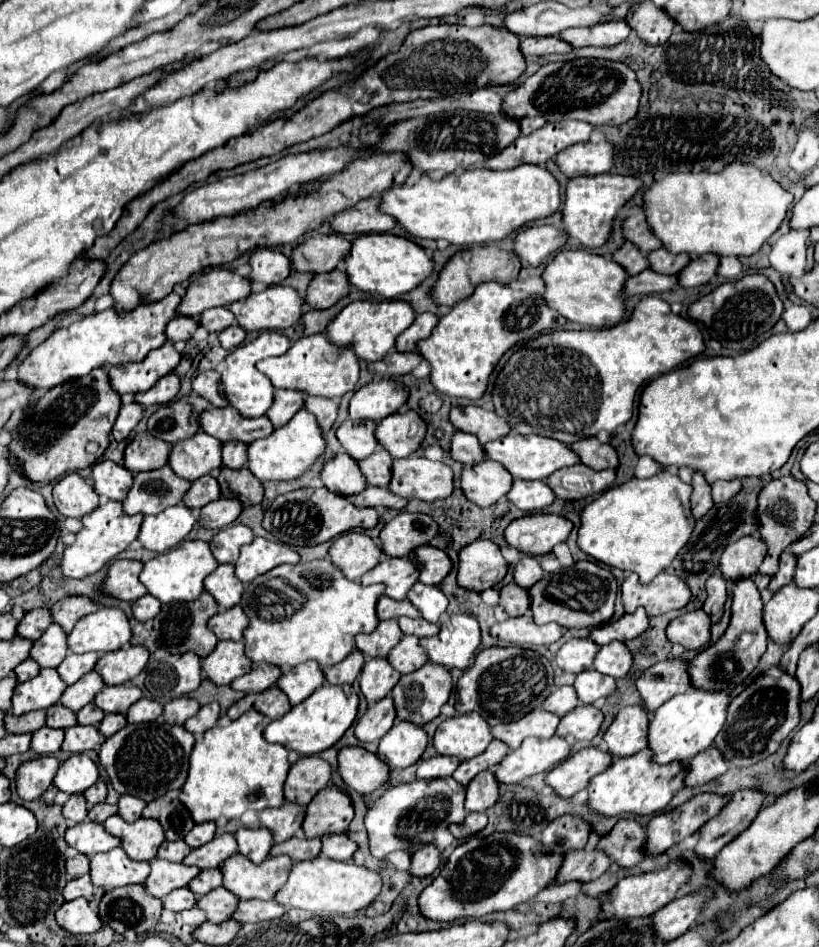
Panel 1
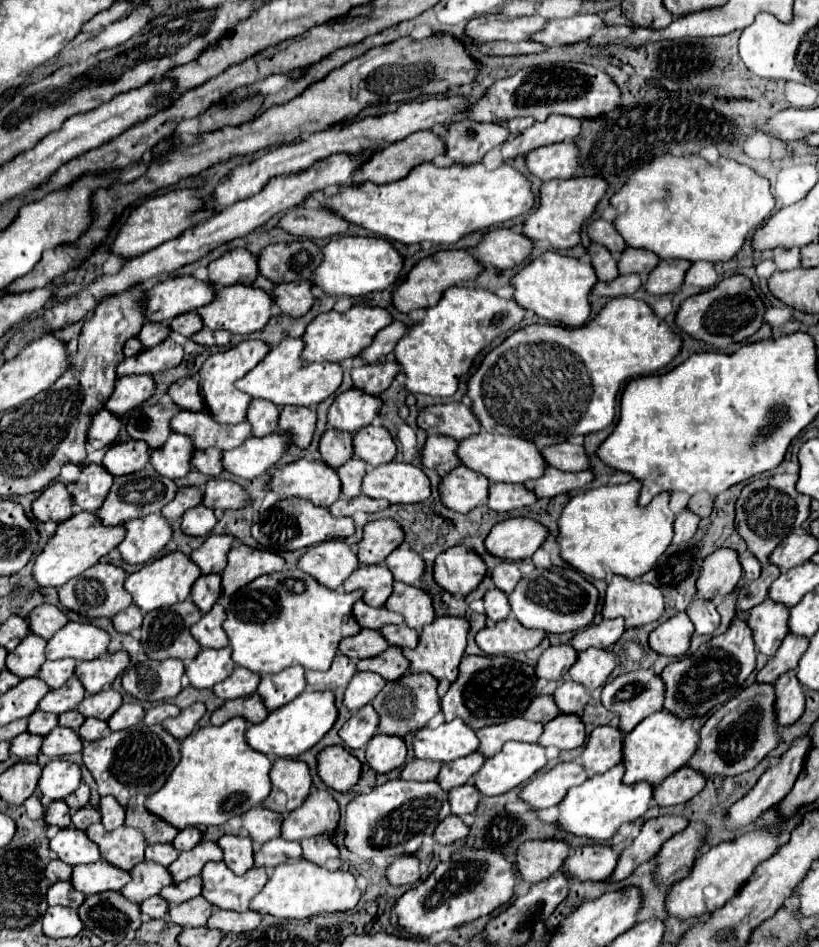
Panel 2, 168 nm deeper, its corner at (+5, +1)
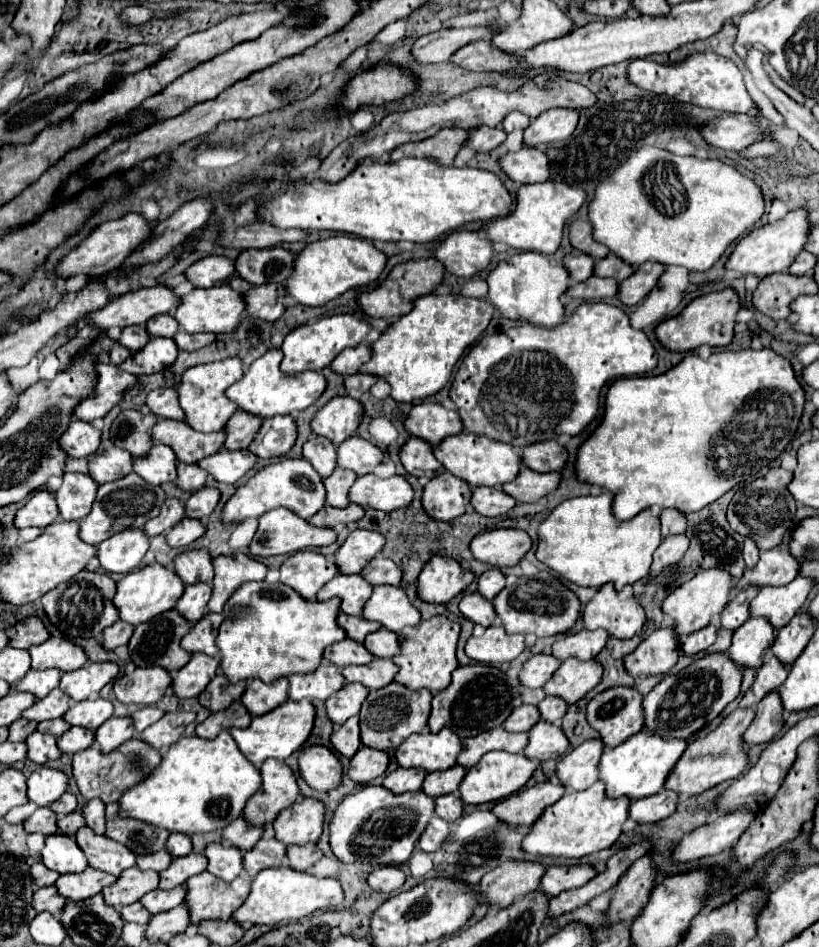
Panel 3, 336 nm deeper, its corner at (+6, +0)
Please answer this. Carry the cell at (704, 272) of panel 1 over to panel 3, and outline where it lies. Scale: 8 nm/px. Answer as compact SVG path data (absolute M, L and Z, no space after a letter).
M657 263L639 265L631 277L619 283L619 301L627 307L633 307L643 301L643 297L653 289L653 285L657 285L663 271L665 267Z

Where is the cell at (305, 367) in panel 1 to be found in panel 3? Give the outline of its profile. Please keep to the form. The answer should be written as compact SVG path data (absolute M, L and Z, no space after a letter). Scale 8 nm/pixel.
M281 349L267 351L263 357L253 361L247 367L247 371L243 373L243 377L239 381L235 381L225 391L225 397L229 397L229 401L237 403L237 407L241 411L245 411L249 415L257 415L261 419L269 419L269 417L275 417L275 415L293 415L295 411L303 411L309 405L313 405L327 387L325 377L317 371L285 375L279 369L281 359L283 359Z

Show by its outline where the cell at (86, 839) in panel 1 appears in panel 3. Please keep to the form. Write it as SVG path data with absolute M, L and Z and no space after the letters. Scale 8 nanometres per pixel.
M55 833L45 839L45 847L41 851L41 861L47 869L53 869L61 875L65 873L81 873L87 867L87 859L73 837Z

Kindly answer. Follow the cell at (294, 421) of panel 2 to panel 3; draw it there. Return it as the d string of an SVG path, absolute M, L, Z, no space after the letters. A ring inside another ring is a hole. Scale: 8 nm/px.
M271 417L269 421L261 423L261 429L255 435L255 439L251 441L249 451L255 453L257 457L281 457L293 447L295 439L297 439L297 427L295 427L295 421L291 417ZM267 431L277 431L279 437L281 437L281 441L279 441L279 445L275 449L259 447Z

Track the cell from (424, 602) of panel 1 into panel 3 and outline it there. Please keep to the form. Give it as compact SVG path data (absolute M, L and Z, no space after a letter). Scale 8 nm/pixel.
M393 585L373 587L361 617L367 621L377 621L393 633L399 633L403 627L417 625L417 621L421 621L419 611L409 603L405 591Z

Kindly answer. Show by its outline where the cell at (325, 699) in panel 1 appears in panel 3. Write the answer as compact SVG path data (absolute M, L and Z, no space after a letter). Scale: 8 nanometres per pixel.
M285 701L283 705L279 705L277 709L253 717L251 725L245 729L231 729L229 733L233 735L237 747L241 749L241 753L255 765L259 767L265 759L275 757L285 761L293 751L297 751L309 737L311 729L313 729L313 715L315 709L309 701Z

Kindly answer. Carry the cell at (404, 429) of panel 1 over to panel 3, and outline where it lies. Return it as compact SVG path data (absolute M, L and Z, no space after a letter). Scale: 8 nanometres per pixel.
M361 437L345 439L337 449L337 465L357 475L373 473L373 469L381 463L381 459L383 459L381 449Z

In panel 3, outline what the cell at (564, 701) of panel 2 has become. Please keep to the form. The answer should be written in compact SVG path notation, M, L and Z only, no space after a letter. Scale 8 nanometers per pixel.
M545 697L539 705L537 705L541 719L549 721L549 723L559 723L559 719L567 713L567 703L559 697Z

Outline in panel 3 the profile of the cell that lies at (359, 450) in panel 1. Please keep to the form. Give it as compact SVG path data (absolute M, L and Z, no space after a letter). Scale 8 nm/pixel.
M313 435L305 445L303 445L303 457L317 469L317 473L325 479L333 473L337 467L337 455L335 455L335 445L325 441L325 437Z

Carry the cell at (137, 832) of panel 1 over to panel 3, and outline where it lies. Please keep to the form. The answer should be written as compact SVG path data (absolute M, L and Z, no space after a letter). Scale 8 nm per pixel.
M81 827L75 833L75 841L85 853L89 867L93 869L119 877L123 869L129 869L135 865L137 857L125 845L111 841L105 835L97 835L89 827Z

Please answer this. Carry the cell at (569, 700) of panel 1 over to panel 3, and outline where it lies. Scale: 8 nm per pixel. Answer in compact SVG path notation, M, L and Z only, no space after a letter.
M519 705L507 717L503 727L511 733L519 733L519 731L529 731L537 721L539 721L539 711L535 705Z

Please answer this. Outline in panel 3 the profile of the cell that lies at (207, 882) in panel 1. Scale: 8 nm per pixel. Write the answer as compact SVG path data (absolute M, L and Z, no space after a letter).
M179 885L169 891L155 889L153 893L147 893L141 899L141 905L145 905L145 909L149 909L151 915L157 915L157 913L163 913L163 911L169 911L169 909L181 905L183 901L185 901L185 889L183 889L183 885Z

